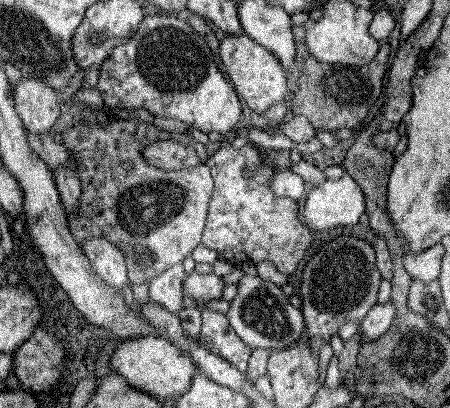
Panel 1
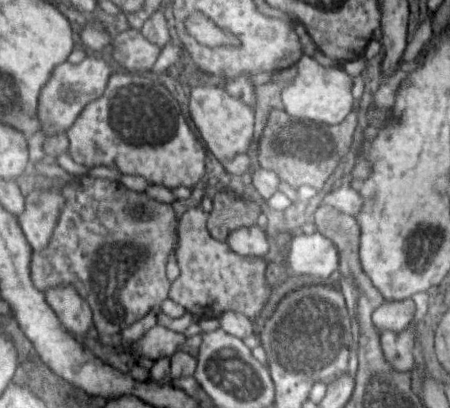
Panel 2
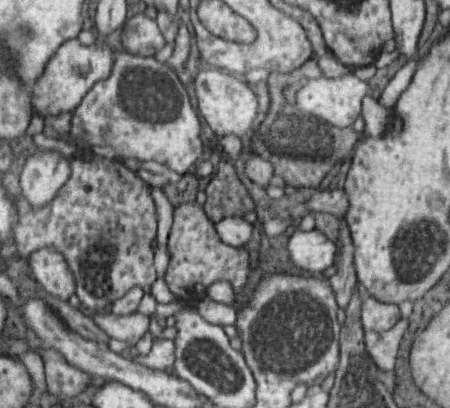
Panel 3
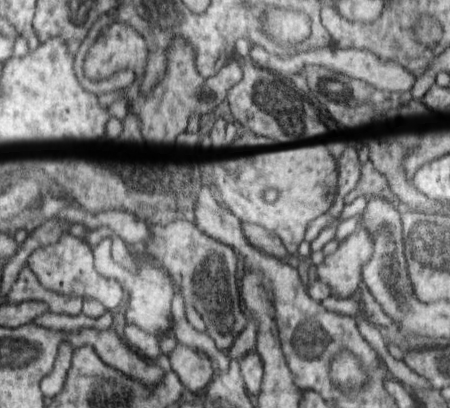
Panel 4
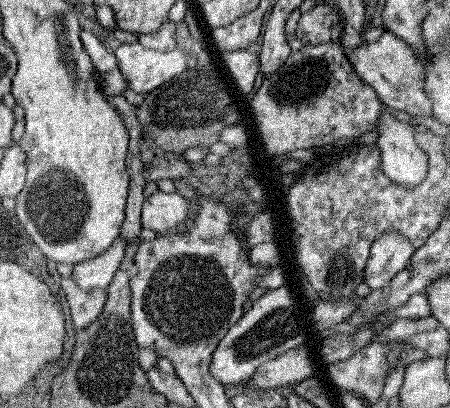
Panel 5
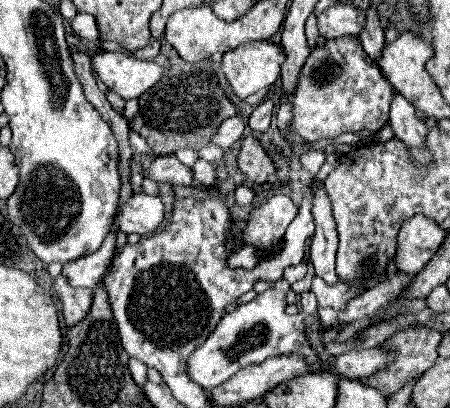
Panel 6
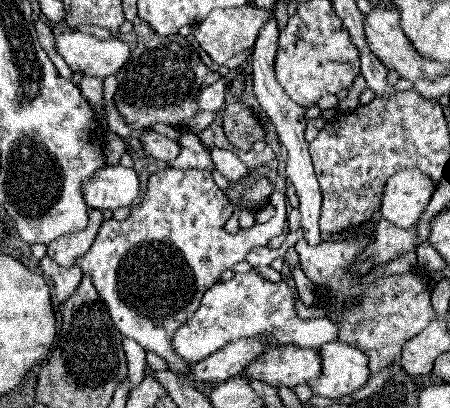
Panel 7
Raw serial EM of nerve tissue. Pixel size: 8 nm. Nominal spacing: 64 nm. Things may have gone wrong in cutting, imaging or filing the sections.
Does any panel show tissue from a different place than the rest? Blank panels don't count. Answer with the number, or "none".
4

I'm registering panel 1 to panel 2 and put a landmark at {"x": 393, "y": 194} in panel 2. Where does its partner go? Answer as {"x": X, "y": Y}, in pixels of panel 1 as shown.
{"x": 422, "y": 135}

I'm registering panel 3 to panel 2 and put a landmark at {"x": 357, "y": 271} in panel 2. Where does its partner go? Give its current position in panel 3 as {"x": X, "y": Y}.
{"x": 348, "y": 274}

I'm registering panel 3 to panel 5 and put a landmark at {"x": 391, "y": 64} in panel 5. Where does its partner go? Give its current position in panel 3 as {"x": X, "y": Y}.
{"x": 63, "y": 73}

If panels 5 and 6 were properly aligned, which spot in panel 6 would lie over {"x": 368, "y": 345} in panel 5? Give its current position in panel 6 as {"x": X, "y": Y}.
{"x": 389, "y": 338}

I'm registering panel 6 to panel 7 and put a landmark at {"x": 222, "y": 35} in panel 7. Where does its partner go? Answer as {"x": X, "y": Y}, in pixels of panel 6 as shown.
{"x": 251, "y": 64}

